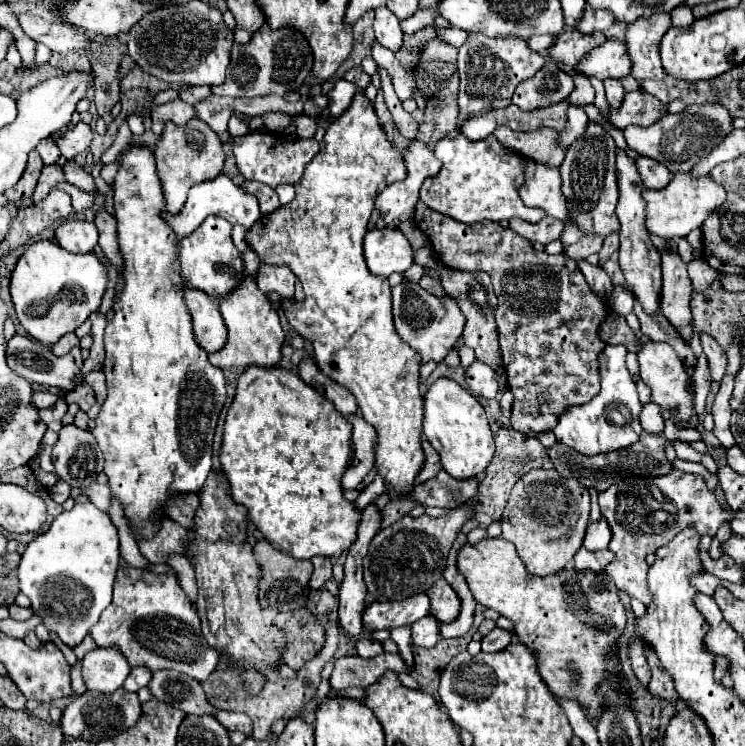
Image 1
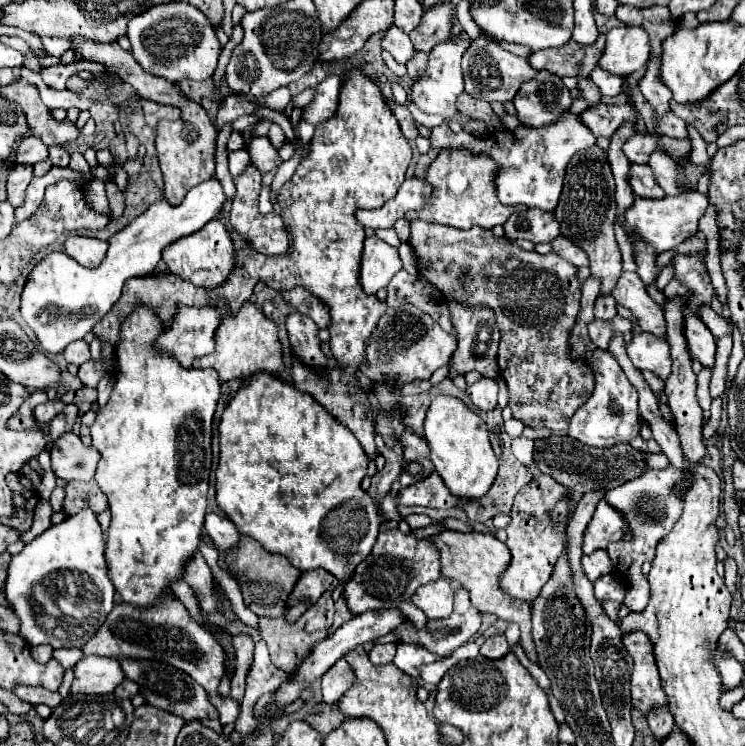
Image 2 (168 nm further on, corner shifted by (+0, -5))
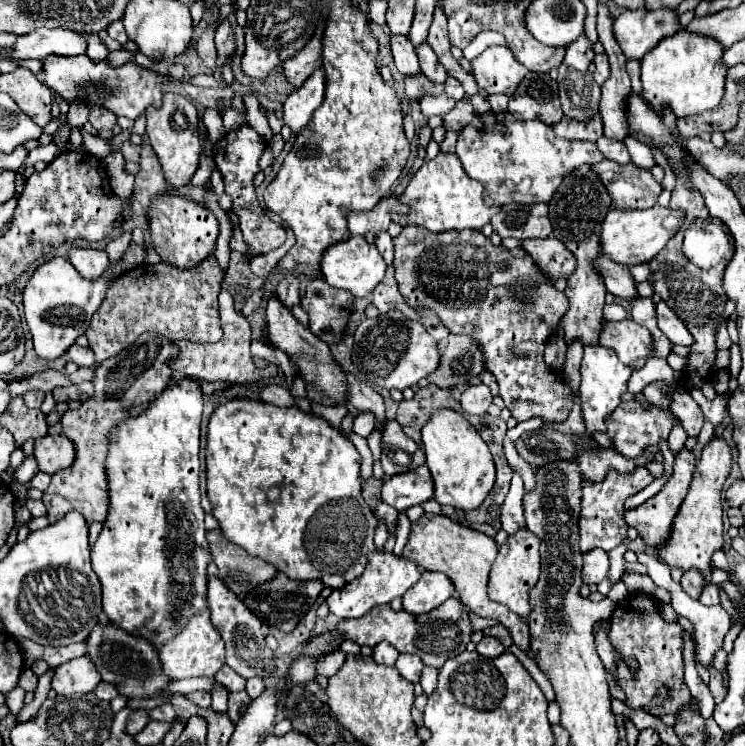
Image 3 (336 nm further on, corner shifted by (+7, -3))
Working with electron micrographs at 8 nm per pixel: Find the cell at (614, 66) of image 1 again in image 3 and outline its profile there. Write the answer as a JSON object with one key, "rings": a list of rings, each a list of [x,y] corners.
{"rings":[[[662,7],[656,11],[624,11],[614,21],[614,35],[628,59],[640,59],[654,49],[664,37],[682,29],[676,9]]]}

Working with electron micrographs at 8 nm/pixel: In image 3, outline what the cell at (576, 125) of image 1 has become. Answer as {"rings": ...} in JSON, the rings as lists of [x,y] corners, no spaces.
{"rings":[[[482,113],[458,133],[456,155],[464,163],[468,177],[484,185],[486,205],[524,203],[534,205],[538,201],[548,203],[564,177],[574,173],[580,165],[602,161],[598,147],[586,141],[562,141],[556,137],[550,125],[542,121],[518,121],[512,113]]]}

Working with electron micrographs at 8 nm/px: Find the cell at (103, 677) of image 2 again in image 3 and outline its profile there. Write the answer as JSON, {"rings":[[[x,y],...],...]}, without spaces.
{"rings":[[[86,655],[62,663],[60,667],[56,667],[52,677],[52,689],[62,697],[92,693],[98,683],[100,683],[100,673]]]}

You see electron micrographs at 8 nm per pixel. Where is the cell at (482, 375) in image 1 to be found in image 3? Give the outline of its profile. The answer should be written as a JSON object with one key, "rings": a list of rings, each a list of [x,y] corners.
{"rings":[[[470,385],[464,393],[462,393],[462,399],[460,399],[460,405],[464,409],[464,413],[470,413],[470,415],[484,415],[488,411],[492,403],[492,395],[490,395],[490,389],[486,385]]]}

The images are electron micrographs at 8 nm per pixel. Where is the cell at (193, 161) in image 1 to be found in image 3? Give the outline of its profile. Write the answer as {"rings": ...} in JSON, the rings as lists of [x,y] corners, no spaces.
{"rings":[[[164,93],[162,107],[154,109],[150,107],[146,111],[146,133],[150,135],[150,143],[154,153],[158,155],[158,161],[162,165],[162,173],[166,181],[170,181],[174,187],[188,185],[194,171],[198,169],[198,157],[200,157],[200,141],[198,141],[198,111],[194,103],[182,95],[176,93]]]}

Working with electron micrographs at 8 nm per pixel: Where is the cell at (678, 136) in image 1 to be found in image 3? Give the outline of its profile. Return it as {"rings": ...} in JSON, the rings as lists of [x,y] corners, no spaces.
{"rings":[[[600,137],[596,141],[596,147],[600,149],[600,153],[606,157],[606,159],[612,159],[620,165],[626,165],[630,163],[630,155],[628,155],[628,149],[624,147],[624,143],[620,141],[614,141],[614,139],[608,139],[608,137]]]}

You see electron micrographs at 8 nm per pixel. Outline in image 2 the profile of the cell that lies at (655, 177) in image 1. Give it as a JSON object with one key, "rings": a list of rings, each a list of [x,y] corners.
{"rings":[[[631,165],[629,185],[637,197],[649,197],[649,199],[665,197],[665,191],[661,191],[649,165]]]}

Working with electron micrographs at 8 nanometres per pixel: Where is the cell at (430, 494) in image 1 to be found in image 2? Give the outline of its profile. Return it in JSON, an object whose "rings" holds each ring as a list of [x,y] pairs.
{"rings":[[[431,473],[423,481],[417,481],[415,485],[403,487],[397,495],[397,501],[401,505],[421,505],[421,507],[433,507],[433,509],[451,509],[459,505],[459,497],[451,495],[451,491],[445,487],[443,479],[437,473]]]}

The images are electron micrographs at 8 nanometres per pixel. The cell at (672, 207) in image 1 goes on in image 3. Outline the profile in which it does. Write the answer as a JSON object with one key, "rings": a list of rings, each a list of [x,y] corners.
{"rings":[[[660,205],[630,213],[618,213],[616,209],[612,209],[602,223],[600,249],[604,255],[608,255],[612,261],[620,265],[648,263],[654,255],[658,255],[664,249],[668,239],[676,235],[680,221],[682,221],[682,213],[670,211],[668,207],[660,207]]]}

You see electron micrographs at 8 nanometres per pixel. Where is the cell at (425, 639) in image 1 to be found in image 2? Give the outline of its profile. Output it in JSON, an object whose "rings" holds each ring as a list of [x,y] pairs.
{"rings":[[[399,643],[397,645],[397,655],[395,655],[395,665],[405,671],[411,677],[417,677],[417,667],[421,667],[423,663],[433,663],[439,657],[433,655],[431,651],[427,651],[423,645],[417,643]]]}

